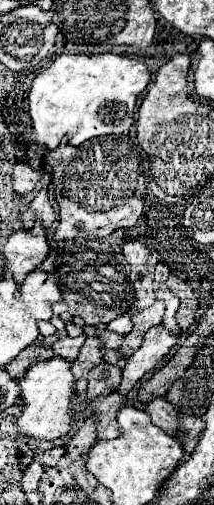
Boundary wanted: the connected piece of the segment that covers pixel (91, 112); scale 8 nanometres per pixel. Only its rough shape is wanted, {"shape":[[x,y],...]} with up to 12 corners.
{"shape":[[117,54],[59,56],[28,94],[37,146],[127,134],[151,78]]}

